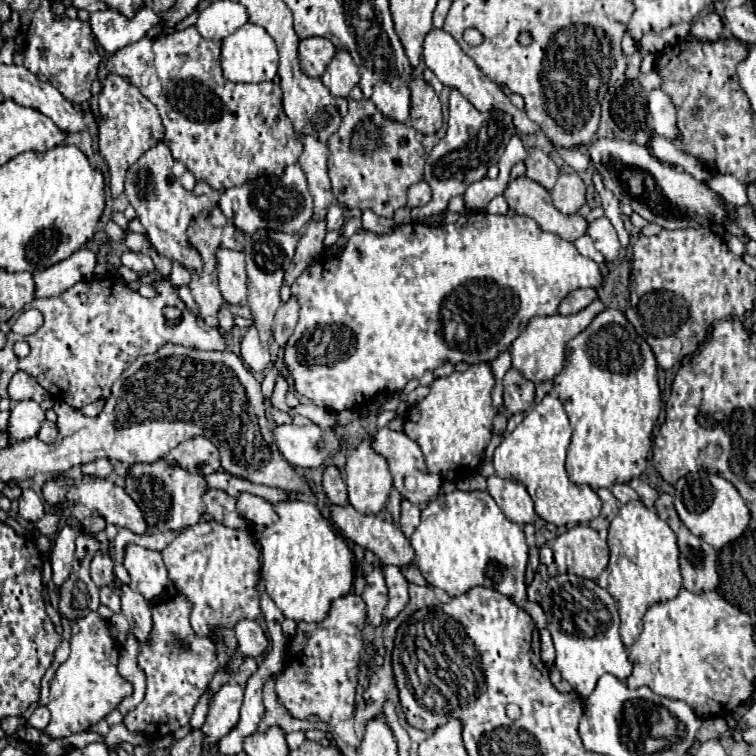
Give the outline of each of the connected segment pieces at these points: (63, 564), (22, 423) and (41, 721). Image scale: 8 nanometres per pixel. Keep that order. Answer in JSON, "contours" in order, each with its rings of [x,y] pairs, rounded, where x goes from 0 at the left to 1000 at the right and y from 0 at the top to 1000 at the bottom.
{"contours":[[[[85,696],[71,714],[71,728],[66,730],[71,780],[79,780],[79,772],[85,772],[85,767],[90,767],[95,757],[95,741],[98,741],[98,725],[101,725],[98,712],[101,712],[101,704],[93,696]]],[[[42,529],[21,532],[13,542],[11,574],[19,582],[42,579],[42,577],[50,574],[56,556],[58,556],[58,542],[48,532],[42,532]]],[[[50,934],[50,937],[42,942],[40,952],[37,952],[37,958],[40,958],[42,963],[50,963],[50,966],[61,963],[63,955],[66,955],[66,939],[63,939],[61,934]]]]}

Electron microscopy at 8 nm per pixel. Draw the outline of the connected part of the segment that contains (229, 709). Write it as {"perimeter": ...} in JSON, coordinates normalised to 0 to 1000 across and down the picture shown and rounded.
{"perimeter":[[[296,905],[286,921],[278,923],[278,937],[272,955],[267,960],[270,968],[270,992],[296,976],[317,952],[317,931],[323,923],[323,910],[317,905]]]}

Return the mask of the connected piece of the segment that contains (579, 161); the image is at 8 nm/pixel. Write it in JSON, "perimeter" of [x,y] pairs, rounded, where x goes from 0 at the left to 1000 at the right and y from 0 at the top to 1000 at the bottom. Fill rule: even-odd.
{"perimeter":[[[733,190],[735,201],[741,204],[741,209],[757,220],[762,228],[770,228],[770,225],[778,225],[778,209],[767,201],[767,198],[757,198],[757,196],[741,196],[738,190]]]}

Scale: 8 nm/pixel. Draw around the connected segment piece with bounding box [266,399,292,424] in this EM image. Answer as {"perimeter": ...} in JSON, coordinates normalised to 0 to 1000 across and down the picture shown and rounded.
{"perimeter":[[[356,528],[352,529],[352,534],[352,545],[354,549],[358,549],[362,556],[365,556],[365,561],[384,561],[384,558],[386,558],[386,550],[362,540]]]}

